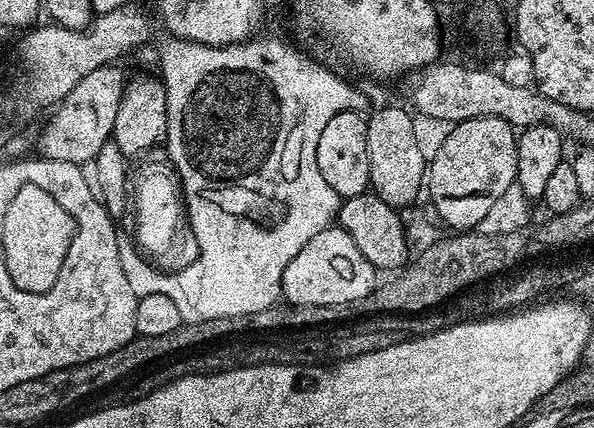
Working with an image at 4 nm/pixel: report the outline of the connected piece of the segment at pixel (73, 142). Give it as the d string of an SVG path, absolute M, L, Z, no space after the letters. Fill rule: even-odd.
M119 65L93 69L89 77L81 77L81 81L77 81L77 85L54 112L55 119L48 121L47 128L42 128L37 144L42 158L75 162L80 165L94 161L101 145L105 145L112 138L115 118L123 100L124 86L125 78L123 79L123 71Z

